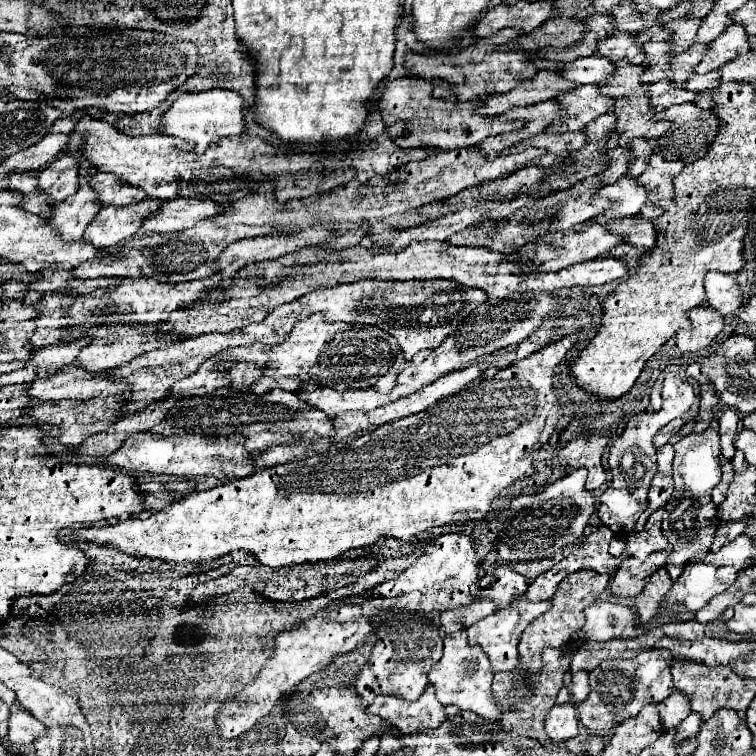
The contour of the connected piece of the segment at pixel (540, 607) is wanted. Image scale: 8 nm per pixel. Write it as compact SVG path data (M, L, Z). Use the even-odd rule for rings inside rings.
M523 595L523 597L517 599L517 603L511 603L511 605L507 605L505 609L495 611L495 613L491 613L489 617L481 619L479 623L467 627L469 643L483 647L483 651L489 655L493 673L499 673L499 671L513 671L515 665L519 665L517 643L519 643L519 639L521 639L523 629L525 629L533 619L537 619L541 613L545 613L549 605L551 605L549 601L537 601L537 603L533 603L533 601L529 601L529 599Z

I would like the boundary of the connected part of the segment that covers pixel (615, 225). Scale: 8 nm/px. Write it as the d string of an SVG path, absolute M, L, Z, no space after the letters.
M625 217L625 219L617 219L617 221L609 221L607 225L609 233L619 233L623 235L623 243L635 245L635 247L645 247L651 249L655 243L655 229L651 225L651 221L645 219L635 219L635 217Z

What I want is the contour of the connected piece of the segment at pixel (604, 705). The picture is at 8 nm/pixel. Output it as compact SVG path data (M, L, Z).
M647 649L633 659L603 661L599 667L589 671L591 693L577 707L581 723L593 731L607 731L615 725L621 725L621 721L627 717L635 717L641 707L649 703L661 703L673 693L671 665L675 661L687 661L687 657L671 657L671 653L663 649Z

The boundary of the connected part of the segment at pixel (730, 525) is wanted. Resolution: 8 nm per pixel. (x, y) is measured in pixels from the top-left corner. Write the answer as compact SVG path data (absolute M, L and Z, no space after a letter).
M725 521L725 523L721 523L719 529L717 529L717 533L715 533L715 541L711 545L711 551L719 551L727 541L735 539L737 535L741 535L745 523L747 521L735 521L735 523L733 521Z

